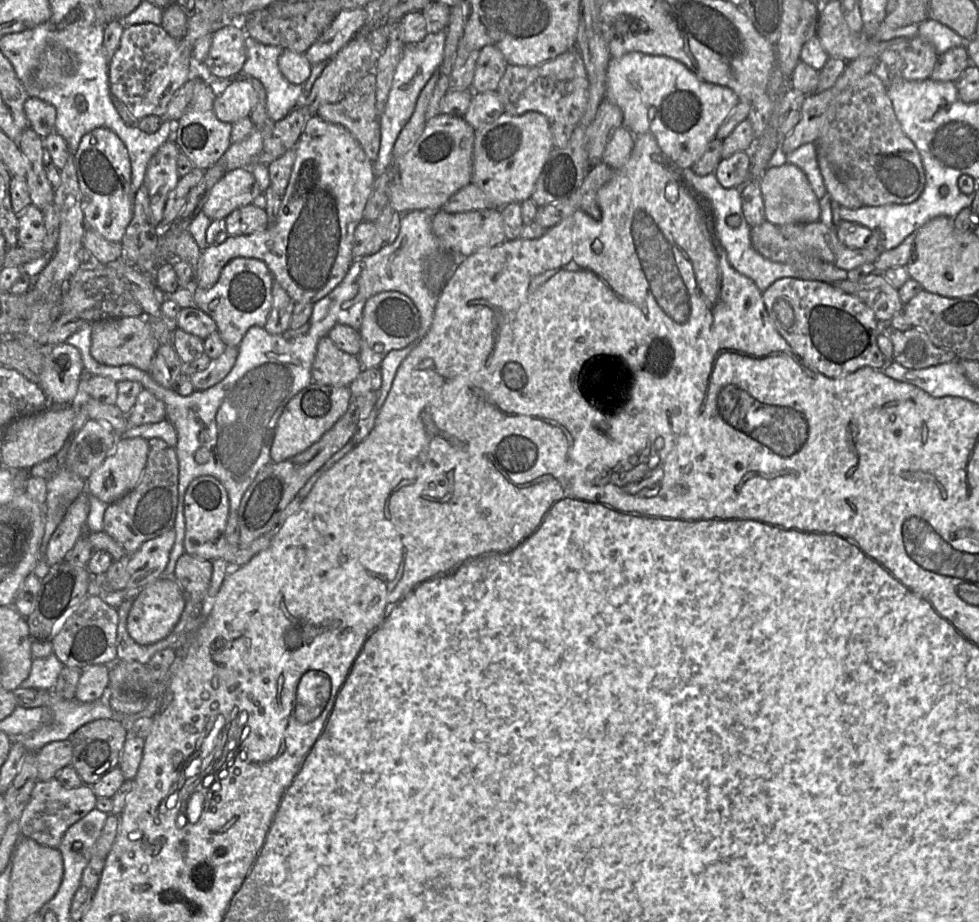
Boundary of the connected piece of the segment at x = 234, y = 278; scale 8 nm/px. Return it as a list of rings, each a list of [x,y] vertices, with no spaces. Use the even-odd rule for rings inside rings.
[[[237,257],[222,268],[212,287],[200,288],[193,282],[191,289],[196,307],[215,321],[224,344],[238,347],[250,327],[264,327],[272,307],[273,282],[274,278],[263,261]]]

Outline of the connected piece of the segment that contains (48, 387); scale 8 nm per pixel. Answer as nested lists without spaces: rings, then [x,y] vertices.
[[[68,343],[56,344],[45,351],[39,386],[50,406],[68,406],[84,375],[80,351]]]

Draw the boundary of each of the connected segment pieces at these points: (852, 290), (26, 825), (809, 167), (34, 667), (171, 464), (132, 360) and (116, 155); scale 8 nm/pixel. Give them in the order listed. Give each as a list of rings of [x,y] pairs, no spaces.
[[[877,272],[857,281],[845,279],[832,285],[862,300],[881,324],[886,325],[895,315],[901,313],[904,307],[898,289],[893,287],[883,274]]]
[[[56,778],[38,781],[18,820],[21,836],[58,849],[67,829],[96,808],[97,798],[92,787],[85,784],[77,788],[65,788]]]
[[[815,143],[803,144],[786,155],[787,162],[799,167],[806,175],[814,193],[820,200],[827,189],[818,165],[818,155]]]
[[[54,653],[46,658],[33,659],[29,676],[20,688],[54,690],[63,666]]]
[[[160,438],[148,440],[147,461],[138,484],[117,501],[108,504],[103,531],[122,545],[126,556],[144,542],[173,529],[178,501],[178,461],[175,448]]]
[[[142,316],[102,319],[91,323],[91,355],[101,364],[131,365],[149,372],[156,348],[156,339]]]
[[[96,128],[82,137],[77,151],[73,153],[73,159],[82,195],[81,208],[86,228],[96,231],[108,241],[121,242],[133,216],[134,197],[131,194],[131,164],[125,145],[112,130]]]

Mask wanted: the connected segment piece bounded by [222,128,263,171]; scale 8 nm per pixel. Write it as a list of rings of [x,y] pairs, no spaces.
[[[254,128],[241,142],[230,143],[229,148],[222,156],[225,171],[250,167],[262,153],[262,142],[261,133]]]

